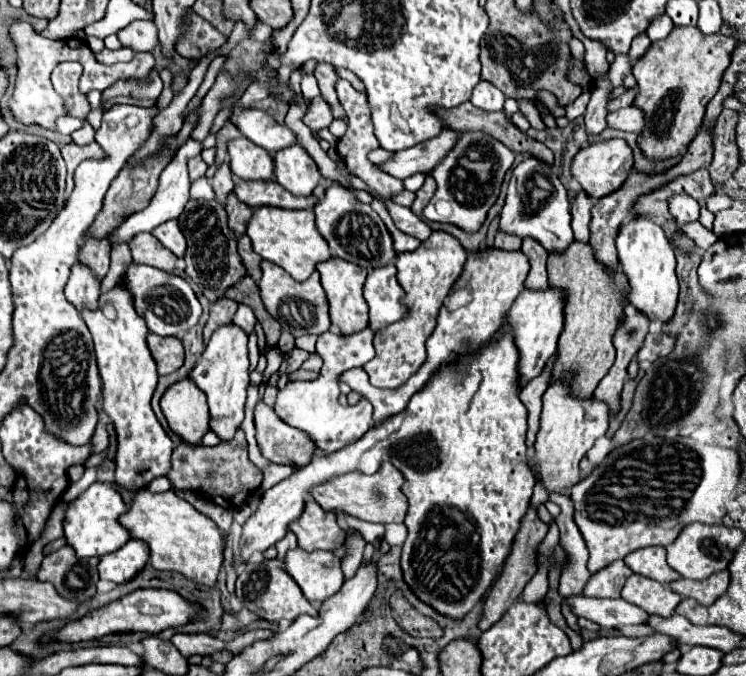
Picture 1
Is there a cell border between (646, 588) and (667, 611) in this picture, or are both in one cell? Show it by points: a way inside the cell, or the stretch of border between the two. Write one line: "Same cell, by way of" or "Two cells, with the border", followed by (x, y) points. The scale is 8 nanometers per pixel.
Same cell, by way of (655, 601)

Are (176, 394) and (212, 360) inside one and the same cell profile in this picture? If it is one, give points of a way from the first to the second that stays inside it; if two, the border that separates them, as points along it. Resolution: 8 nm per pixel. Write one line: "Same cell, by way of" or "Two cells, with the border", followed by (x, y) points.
Two cells, with the border (188, 378), (191, 381), (193, 381), (193, 383), (197, 385), (199, 389), (202, 389), (202, 392), (206, 395), (206, 400), (210, 411), (210, 429)

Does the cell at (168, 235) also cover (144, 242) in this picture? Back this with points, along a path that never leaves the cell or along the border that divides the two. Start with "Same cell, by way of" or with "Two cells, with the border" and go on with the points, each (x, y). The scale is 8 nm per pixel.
Two cells, with the border (151, 232), (167, 249), (169, 249), (170, 252), (175, 253), (175, 255), (180, 258)

